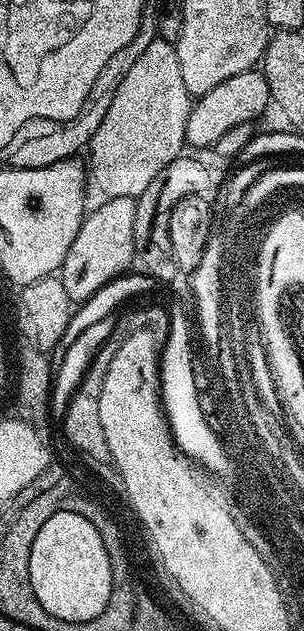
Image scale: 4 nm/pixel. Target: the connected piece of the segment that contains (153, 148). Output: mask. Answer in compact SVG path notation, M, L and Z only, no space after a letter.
M158 37L149 41L145 53L141 53L141 57L137 57L137 61L129 65L129 73L121 77L121 85L117 85L117 93L113 93L113 102L109 104L101 125L97 125L97 133L93 133L91 138L89 175L94 186L96 183L106 198L113 196L138 198L149 182L153 181L166 165L184 154L187 122L192 106L193 97L185 89L185 81L181 78L181 61L177 61L177 49L174 43Z

